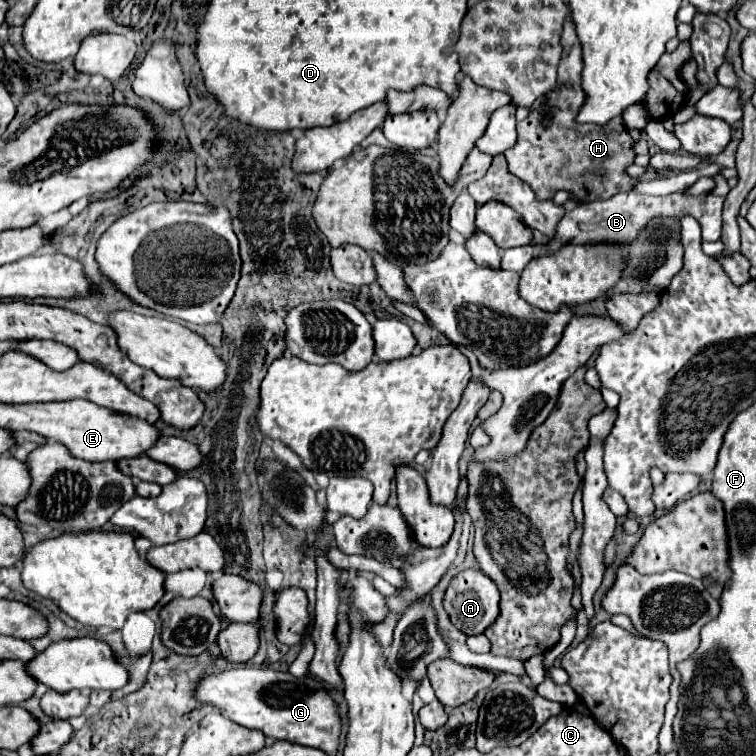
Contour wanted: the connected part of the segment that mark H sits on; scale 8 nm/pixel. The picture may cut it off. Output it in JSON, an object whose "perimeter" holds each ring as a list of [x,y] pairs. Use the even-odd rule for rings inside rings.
{"perimeter":[[[568,17],[560,37],[562,59],[558,65],[558,87],[550,95],[542,95],[530,115],[518,123],[518,141],[504,153],[508,171],[528,183],[538,199],[552,199],[558,191],[568,191],[578,203],[608,199],[620,191],[632,191],[638,179],[626,173],[626,167],[634,163],[634,141],[624,129],[624,121],[614,117],[612,123],[600,125],[578,125],[574,117],[584,105],[584,91],[580,87],[582,73],[582,47],[574,25]]]}

